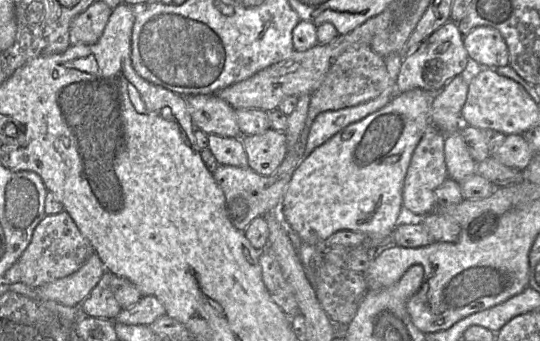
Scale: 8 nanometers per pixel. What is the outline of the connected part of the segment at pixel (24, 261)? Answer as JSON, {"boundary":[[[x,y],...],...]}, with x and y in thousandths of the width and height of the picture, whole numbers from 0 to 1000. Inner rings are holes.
{"boundary":[[[120,616],[85,630],[63,672],[57,710],[31,765],[39,789],[39,827],[67,845],[124,812],[148,789],[172,739],[170,718]]]}

